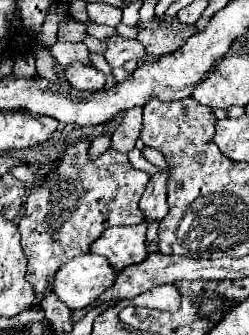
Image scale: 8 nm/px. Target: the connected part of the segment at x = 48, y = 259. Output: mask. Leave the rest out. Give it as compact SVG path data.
M88 139L78 141L76 145L68 147L68 151L62 157L60 167L48 179L40 181L36 187L30 189L30 193L24 201L24 211L22 211L20 225L18 225L18 229L22 233L22 249L28 257L26 277L34 285L34 291L36 291L34 305L40 303L44 291L52 289L52 275L58 271L58 267L76 255L88 253L90 243L96 241L104 229L108 229L112 225L136 225L136 223L144 221L144 217L140 217L138 201L144 193L148 179L150 177L146 171L134 169L130 165L128 157L118 151L108 149L96 161L88 161Z

